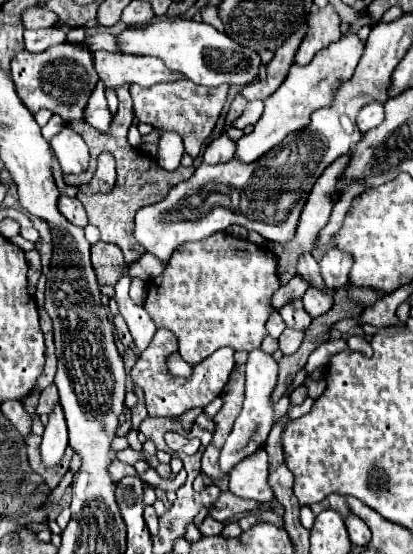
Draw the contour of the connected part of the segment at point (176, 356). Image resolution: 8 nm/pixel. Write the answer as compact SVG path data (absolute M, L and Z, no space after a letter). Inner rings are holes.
M174 352L168 360L166 360L166 366L168 366L168 372L172 376L180 376L180 378L190 378L192 376L192 370L194 366L188 364L186 360L182 360L180 352Z

